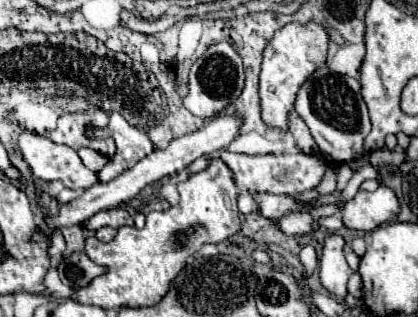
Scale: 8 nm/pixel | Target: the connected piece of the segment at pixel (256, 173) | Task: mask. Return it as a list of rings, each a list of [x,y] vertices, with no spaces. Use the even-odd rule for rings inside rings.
[[[217,151],[217,153],[209,153],[203,155],[199,159],[195,159],[189,167],[185,167],[179,175],[171,177],[169,183],[179,185],[179,181],[187,181],[187,177],[191,177],[191,173],[197,173],[199,169],[203,169],[203,165],[207,165],[207,157],[223,157],[223,161],[227,161],[227,169],[231,169],[233,177],[235,177],[235,185],[241,191],[265,191],[265,193],[287,193],[287,195],[295,195],[295,193],[305,193],[315,189],[323,175],[325,175],[325,159],[319,153],[295,153],[295,155],[243,155],[243,153],[231,153],[231,151]]]

